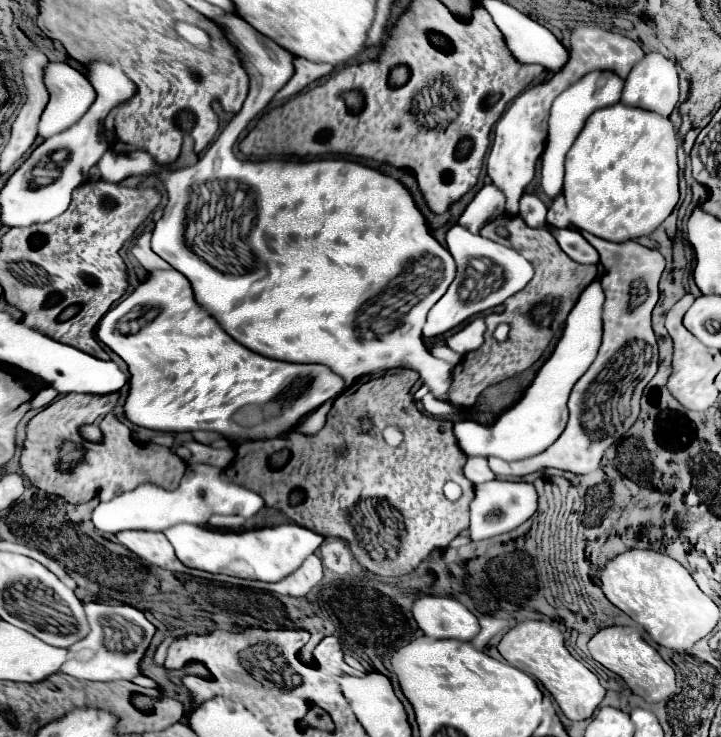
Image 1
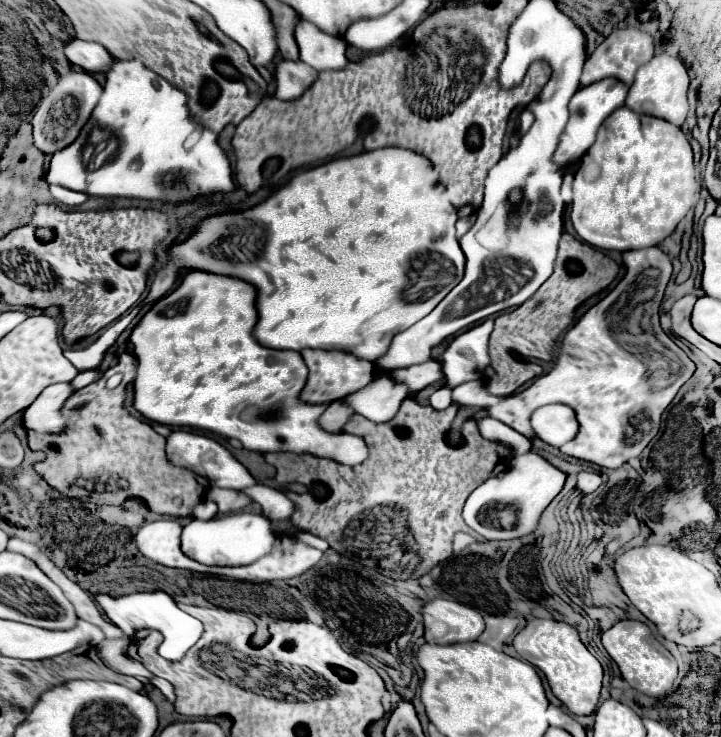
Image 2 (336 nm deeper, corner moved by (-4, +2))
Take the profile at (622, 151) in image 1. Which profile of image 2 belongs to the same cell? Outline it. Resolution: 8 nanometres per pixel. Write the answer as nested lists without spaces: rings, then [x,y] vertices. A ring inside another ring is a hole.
[[[627,106],[615,110],[599,128],[595,144],[587,150],[573,182],[571,222],[577,236],[599,250],[639,250],[657,246],[685,218],[691,206],[697,204],[701,190],[699,174],[693,164],[693,150],[679,126],[667,120],[635,114]]]

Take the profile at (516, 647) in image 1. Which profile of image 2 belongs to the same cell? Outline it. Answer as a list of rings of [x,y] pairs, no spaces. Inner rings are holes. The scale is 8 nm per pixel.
[[[531,620],[515,638],[513,648],[517,654],[539,668],[553,690],[553,694],[569,708],[571,714],[591,714],[599,702],[603,668],[599,660],[585,648],[573,626],[557,620]]]

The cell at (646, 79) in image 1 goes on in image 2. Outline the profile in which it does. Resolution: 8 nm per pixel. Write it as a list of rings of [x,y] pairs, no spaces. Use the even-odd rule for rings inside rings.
[[[657,54],[649,64],[645,64],[643,68],[637,70],[637,76],[627,94],[625,106],[637,114],[657,116],[671,124],[683,126],[687,112],[689,112],[687,90],[689,90],[689,74],[687,74],[687,68],[683,66],[683,62],[669,54]]]

